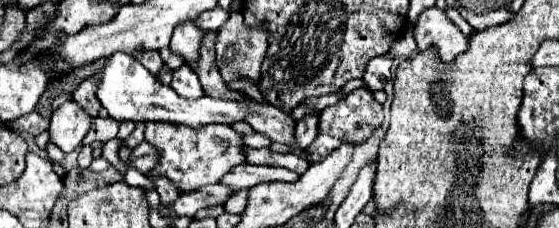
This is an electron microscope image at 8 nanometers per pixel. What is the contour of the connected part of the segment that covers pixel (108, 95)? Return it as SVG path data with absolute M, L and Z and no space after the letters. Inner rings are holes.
M113 53L101 71L97 85L97 99L109 111L109 117L115 121L165 121L173 125L189 125L203 127L209 123L235 123L243 121L249 113L247 107L241 107L237 101L223 99L183 99L171 87L159 83L155 75L151 75L135 57L127 53Z

